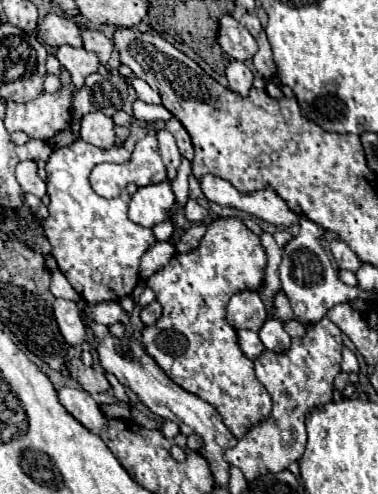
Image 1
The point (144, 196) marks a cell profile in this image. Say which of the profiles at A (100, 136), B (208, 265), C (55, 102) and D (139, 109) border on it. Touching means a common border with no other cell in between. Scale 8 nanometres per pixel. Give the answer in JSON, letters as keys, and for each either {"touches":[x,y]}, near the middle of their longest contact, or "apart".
{"A":"apart","B":"apart","C":"apart","D":"apart"}

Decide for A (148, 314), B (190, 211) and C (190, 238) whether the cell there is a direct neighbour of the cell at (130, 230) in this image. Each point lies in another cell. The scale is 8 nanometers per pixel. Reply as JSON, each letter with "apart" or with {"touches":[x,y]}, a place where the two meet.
{"A":"apart","B":"apart","C":"apart"}

